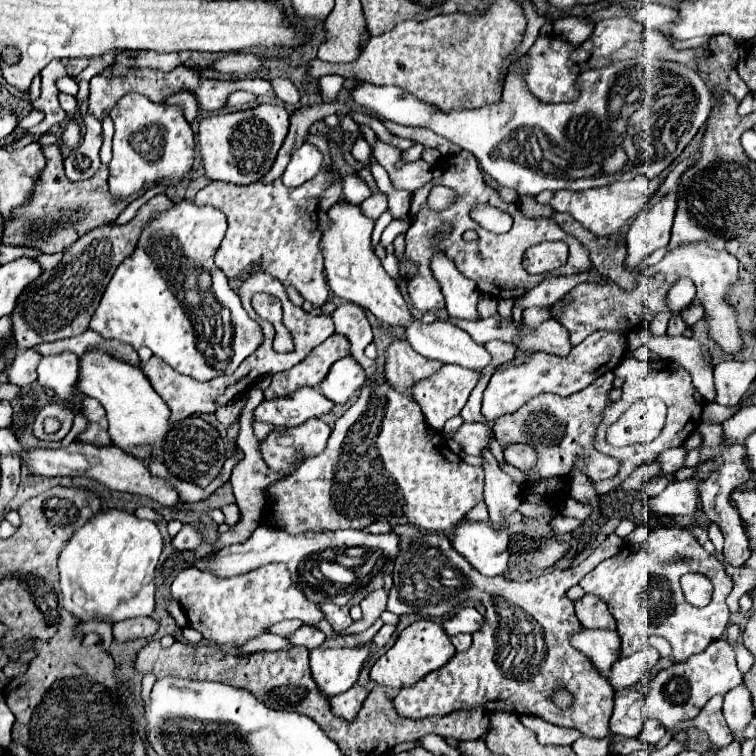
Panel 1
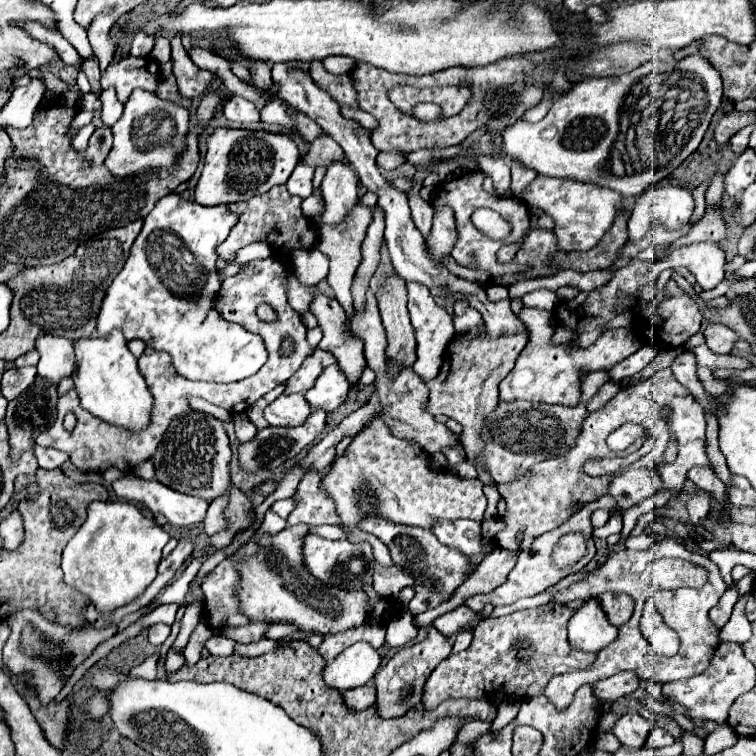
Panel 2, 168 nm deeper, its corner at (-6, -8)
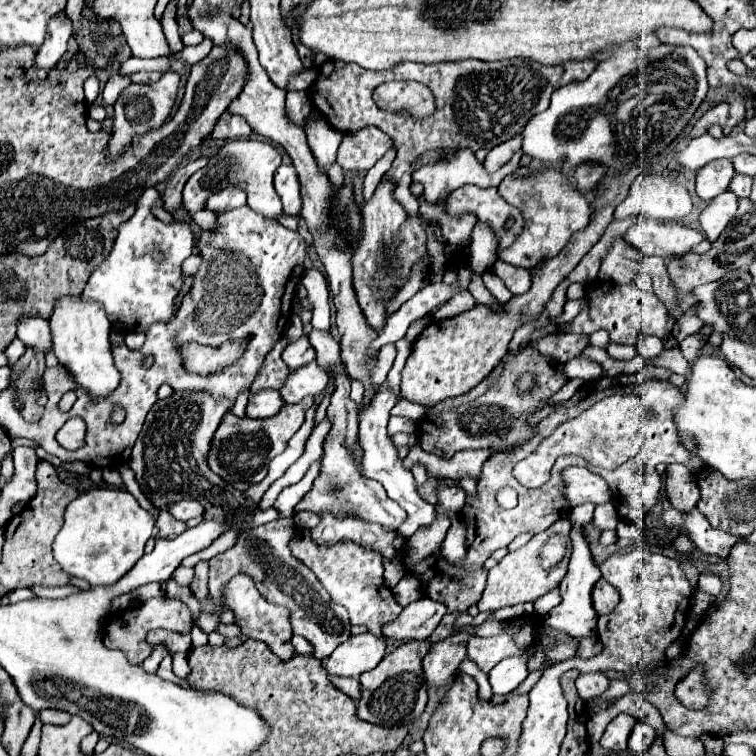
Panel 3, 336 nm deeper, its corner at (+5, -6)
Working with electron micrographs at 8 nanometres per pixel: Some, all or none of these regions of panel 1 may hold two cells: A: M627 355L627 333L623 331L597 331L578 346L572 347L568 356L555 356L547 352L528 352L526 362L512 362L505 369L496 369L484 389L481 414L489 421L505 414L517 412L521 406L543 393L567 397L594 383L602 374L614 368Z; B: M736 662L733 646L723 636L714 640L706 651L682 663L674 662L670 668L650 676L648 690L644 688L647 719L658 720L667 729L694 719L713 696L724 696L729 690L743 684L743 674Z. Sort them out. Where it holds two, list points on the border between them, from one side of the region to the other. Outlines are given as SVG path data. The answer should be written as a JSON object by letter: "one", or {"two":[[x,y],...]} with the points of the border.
{"A":"one","B":"one"}

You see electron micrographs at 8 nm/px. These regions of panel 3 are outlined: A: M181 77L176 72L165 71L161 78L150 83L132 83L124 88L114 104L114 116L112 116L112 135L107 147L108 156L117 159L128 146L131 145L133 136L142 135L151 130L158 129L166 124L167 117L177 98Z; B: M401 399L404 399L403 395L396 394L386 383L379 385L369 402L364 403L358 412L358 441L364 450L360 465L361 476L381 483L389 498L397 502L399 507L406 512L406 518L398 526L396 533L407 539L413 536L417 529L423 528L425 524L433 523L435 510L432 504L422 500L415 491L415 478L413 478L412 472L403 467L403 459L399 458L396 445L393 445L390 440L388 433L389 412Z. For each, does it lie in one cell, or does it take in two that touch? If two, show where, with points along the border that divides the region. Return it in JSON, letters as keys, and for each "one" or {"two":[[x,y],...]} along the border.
{"A":"one","B":"one"}

